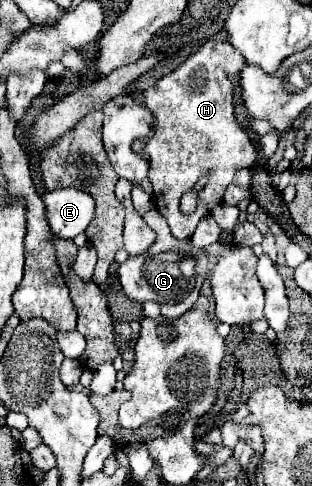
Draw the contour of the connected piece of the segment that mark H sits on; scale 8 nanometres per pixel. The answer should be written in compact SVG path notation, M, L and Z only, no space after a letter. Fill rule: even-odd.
M206 42L176 70L144 92L144 104L154 114L154 134L144 140L144 152L150 162L148 178L154 186L154 204L178 240L192 238L198 220L222 202L222 194L232 182L234 172L256 162L256 150L248 134L234 120L232 106L234 82L244 66L244 58L228 42ZM200 178L208 182L200 188L198 208L192 216L184 216L180 212L180 198L190 192Z

